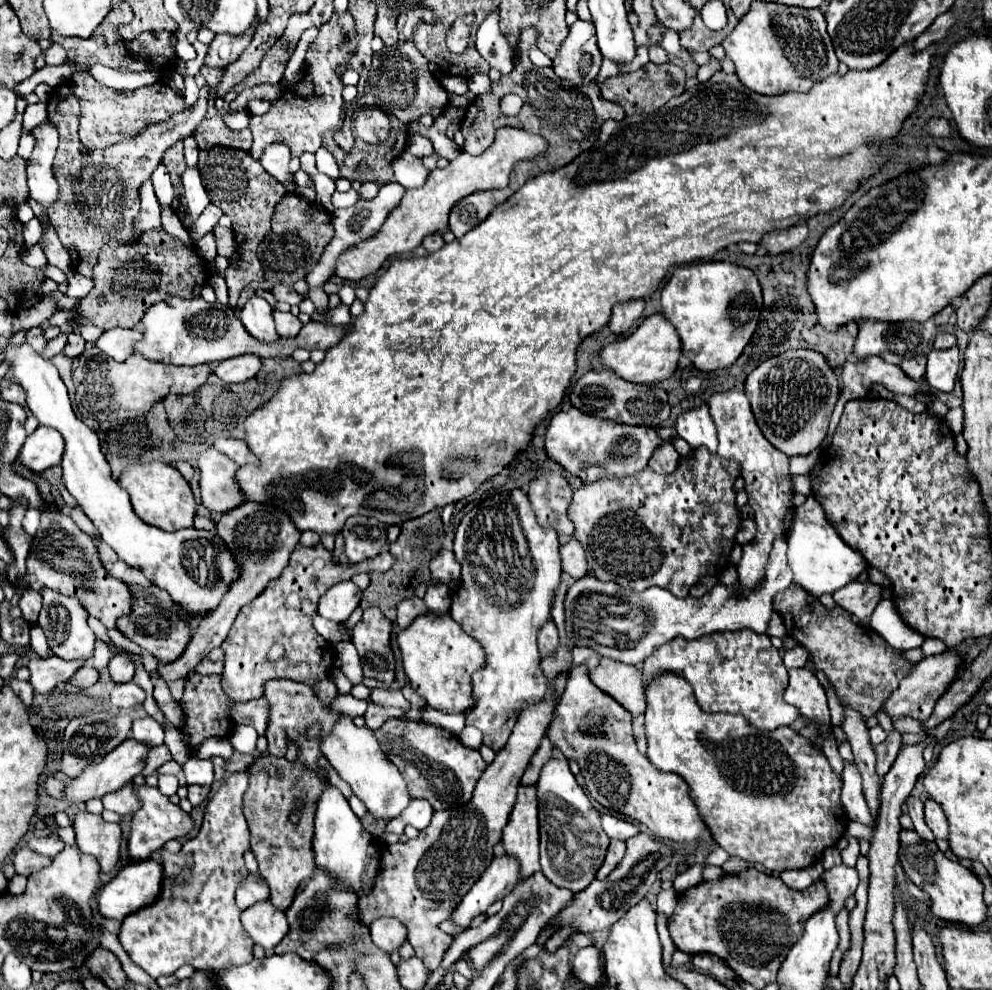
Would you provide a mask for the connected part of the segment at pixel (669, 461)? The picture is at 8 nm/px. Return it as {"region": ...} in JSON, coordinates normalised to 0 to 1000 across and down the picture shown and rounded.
{"region":[[[669,446],[665,451],[665,455],[661,455],[661,459],[655,463],[655,473],[661,479],[675,479],[677,475],[681,475],[681,471],[688,467],[688,461],[679,455],[677,448]]]}

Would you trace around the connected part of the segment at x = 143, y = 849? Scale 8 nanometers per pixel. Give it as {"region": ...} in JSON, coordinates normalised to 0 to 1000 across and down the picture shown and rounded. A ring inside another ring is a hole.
{"region":[[[137,794],[137,802],[143,808],[143,816],[133,824],[133,840],[131,840],[131,851],[129,851],[129,861],[135,869],[147,869],[151,867],[153,861],[161,859],[169,848],[179,848],[185,846],[196,830],[192,822],[181,818],[181,814],[175,814],[169,804],[165,804],[159,796],[153,794]]]}

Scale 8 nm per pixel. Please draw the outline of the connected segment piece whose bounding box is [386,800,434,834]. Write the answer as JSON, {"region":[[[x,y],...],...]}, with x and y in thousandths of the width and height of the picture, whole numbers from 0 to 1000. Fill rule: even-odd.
{"region":[[[413,808],[411,816],[407,818],[407,822],[399,824],[397,828],[393,828],[389,838],[397,840],[397,842],[401,842],[401,838],[407,836],[407,834],[417,834],[421,838],[427,838],[433,832],[435,822],[438,822],[438,818],[429,808]]]}

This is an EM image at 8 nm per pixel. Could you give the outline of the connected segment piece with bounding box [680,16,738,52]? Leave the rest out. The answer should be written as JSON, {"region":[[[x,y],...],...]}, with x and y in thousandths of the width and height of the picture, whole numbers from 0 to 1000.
{"region":[[[742,16],[740,18],[734,18],[734,26],[730,30],[716,30],[712,28],[712,24],[708,22],[708,18],[700,18],[700,24],[698,24],[698,30],[692,30],[690,34],[685,34],[685,42],[696,48],[696,51],[702,51],[702,53],[714,53],[718,46],[726,44],[730,40],[730,36],[734,36],[740,28],[742,28],[744,20]]]}

